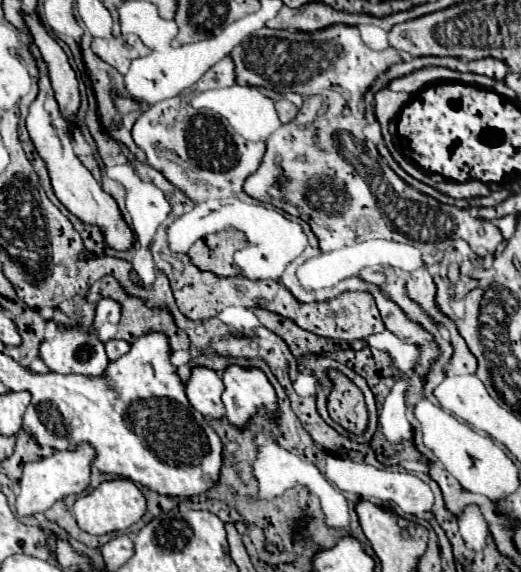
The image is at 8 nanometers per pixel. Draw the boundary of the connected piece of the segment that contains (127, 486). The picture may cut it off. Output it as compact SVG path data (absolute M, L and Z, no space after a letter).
M114 478L102 482L98 488L92 492L80 496L74 506L72 514L82 530L88 534L106 534L106 532L122 532L136 524L146 512L146 496L144 492L128 478Z

